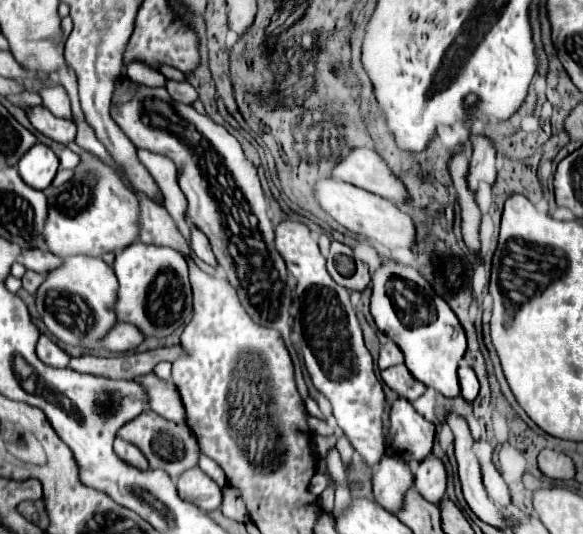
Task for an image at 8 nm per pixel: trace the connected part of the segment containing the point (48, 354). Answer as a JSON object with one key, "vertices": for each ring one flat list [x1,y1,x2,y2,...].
{"vertices":[[45,335,39,337,37,357,39,357,45,365,51,365,51,367,67,367,69,359,71,359,57,343,53,343,53,341,51,341,49,337,45,337]]}

